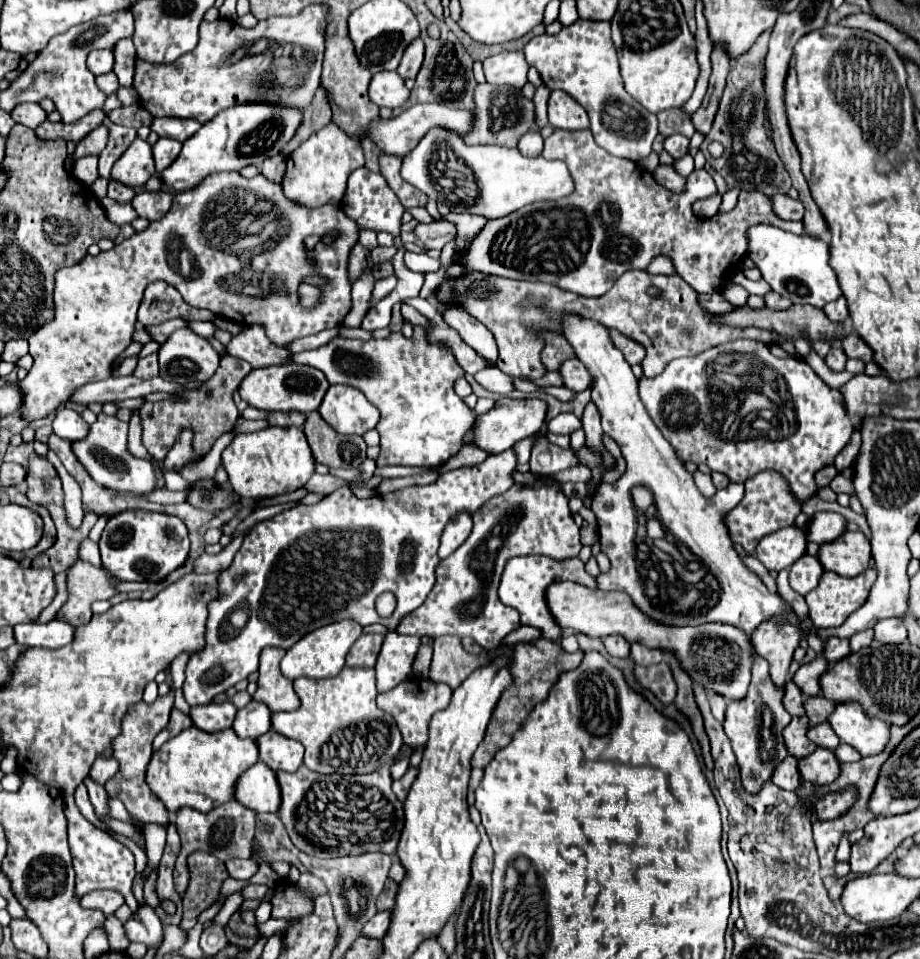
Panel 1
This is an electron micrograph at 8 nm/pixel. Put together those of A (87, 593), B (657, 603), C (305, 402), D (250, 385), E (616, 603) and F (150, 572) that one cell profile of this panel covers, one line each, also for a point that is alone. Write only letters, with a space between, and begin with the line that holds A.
A
B
C D
E
F

